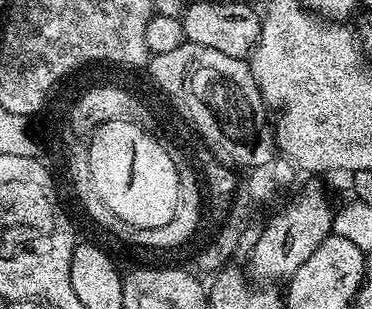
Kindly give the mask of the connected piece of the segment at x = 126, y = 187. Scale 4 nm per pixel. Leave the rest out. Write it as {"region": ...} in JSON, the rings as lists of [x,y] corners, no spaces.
{"region":[[[105,123],[92,135],[89,151],[93,181],[105,207],[138,228],[162,227],[177,211],[177,169],[162,140],[151,135],[133,123]]]}

